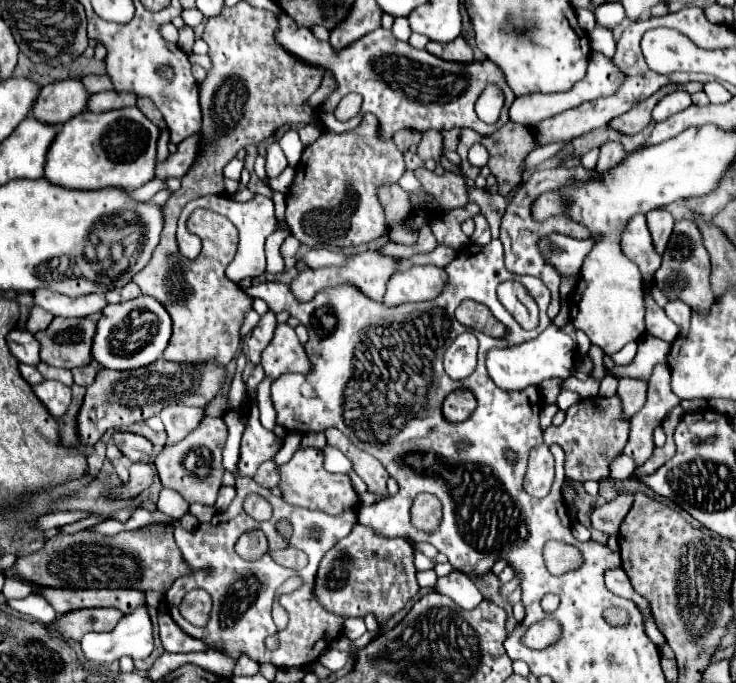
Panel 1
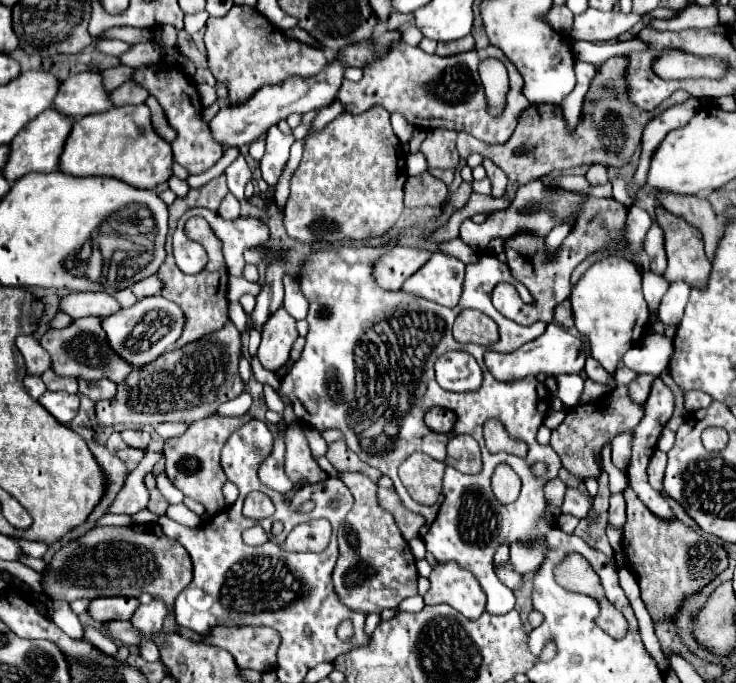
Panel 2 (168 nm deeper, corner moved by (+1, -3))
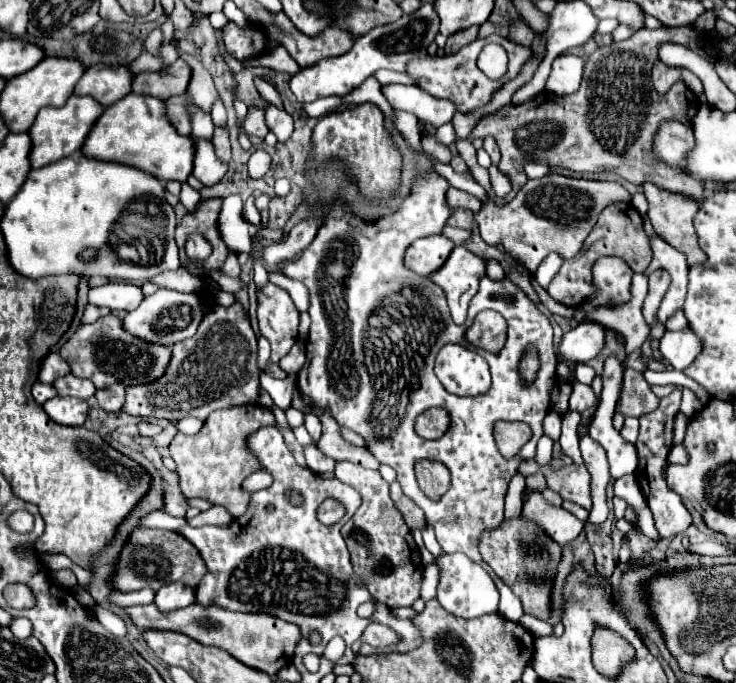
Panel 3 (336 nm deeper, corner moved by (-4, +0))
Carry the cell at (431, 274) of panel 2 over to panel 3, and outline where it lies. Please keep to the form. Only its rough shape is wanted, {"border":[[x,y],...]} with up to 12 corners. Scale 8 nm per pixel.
{"border":[[455,246],[431,274],[445,290],[451,318],[465,324],[485,276],[485,258]]}

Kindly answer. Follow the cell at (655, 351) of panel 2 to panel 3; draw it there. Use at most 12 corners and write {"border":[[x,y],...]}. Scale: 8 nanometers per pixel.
{"border":[[689,328],[667,330],[659,352],[675,370],[701,354],[703,342]]}

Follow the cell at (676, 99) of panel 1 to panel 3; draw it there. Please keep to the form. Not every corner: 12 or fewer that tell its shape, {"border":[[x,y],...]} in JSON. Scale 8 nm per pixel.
{"border":[[663,122],[655,154],[677,168],[693,150],[687,124]]}

